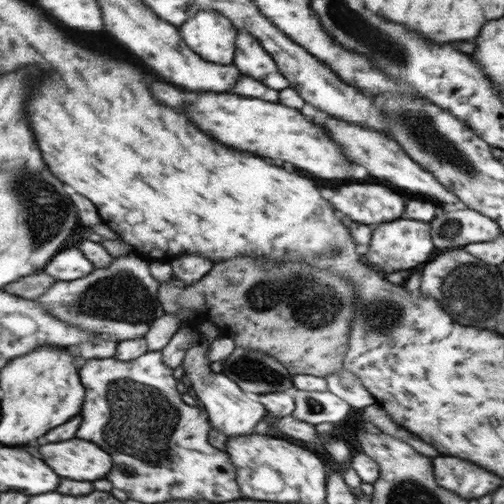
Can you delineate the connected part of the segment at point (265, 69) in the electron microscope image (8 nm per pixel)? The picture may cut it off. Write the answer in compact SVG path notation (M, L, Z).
M241 30L238 34L239 52L235 64L247 76L253 76L275 90L289 88L289 80L279 72L274 56L267 52L253 34Z

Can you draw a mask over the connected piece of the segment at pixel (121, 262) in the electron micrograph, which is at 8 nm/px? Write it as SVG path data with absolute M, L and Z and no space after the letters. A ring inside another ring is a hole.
M135 252L115 258L107 268L95 268L85 278L58 280L41 298L33 299L53 316L83 329L113 335L117 342L147 336L154 322L166 314L159 302L159 282L151 276L149 260Z

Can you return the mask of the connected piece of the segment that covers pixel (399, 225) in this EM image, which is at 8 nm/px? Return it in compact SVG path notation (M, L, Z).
M395 220L387 224L372 226L371 242L367 250L367 262L383 272L397 272L397 270L409 270L417 264L423 264L429 260L433 252L433 244L429 238L429 224L417 222L417 220Z

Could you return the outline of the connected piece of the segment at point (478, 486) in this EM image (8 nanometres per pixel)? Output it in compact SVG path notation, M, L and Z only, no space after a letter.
M437 456L431 462L437 486L455 492L465 500L481 498L493 492L495 488L503 486L501 478L485 472L479 466L475 468L475 464L469 464L465 460L453 456Z

